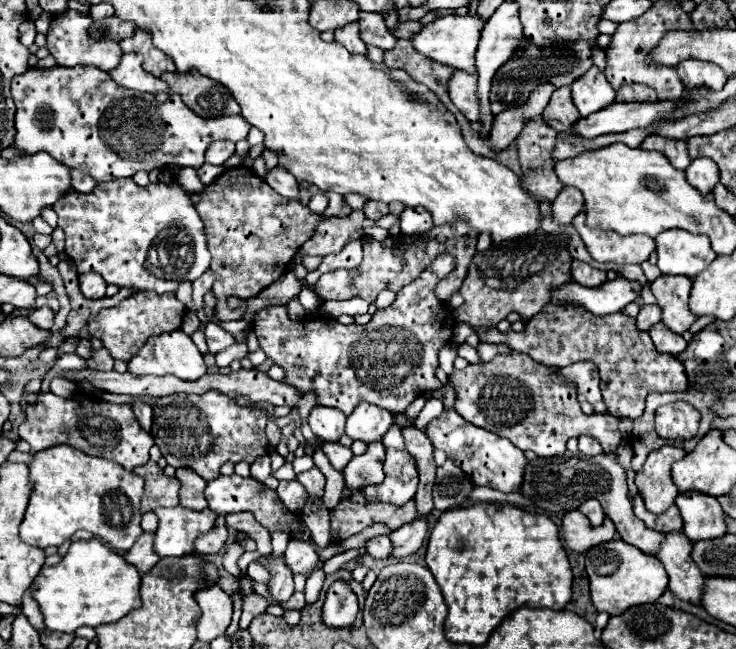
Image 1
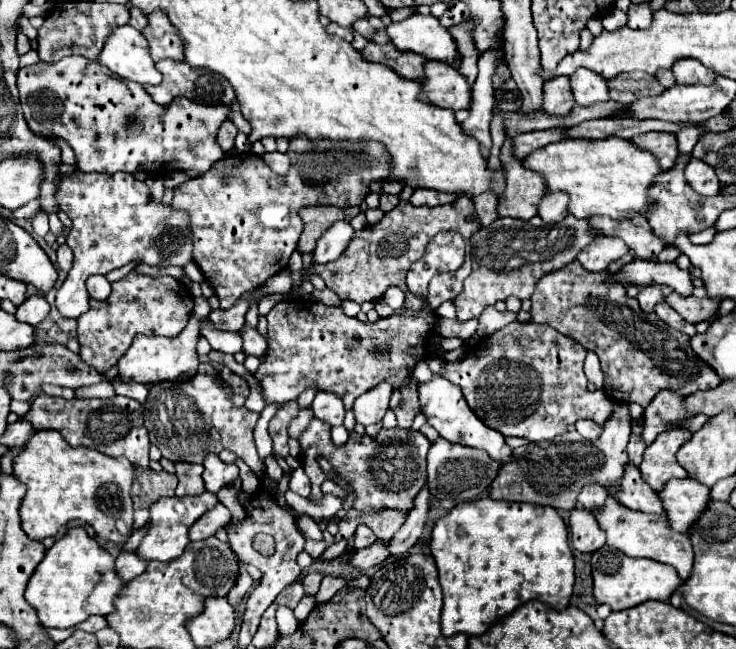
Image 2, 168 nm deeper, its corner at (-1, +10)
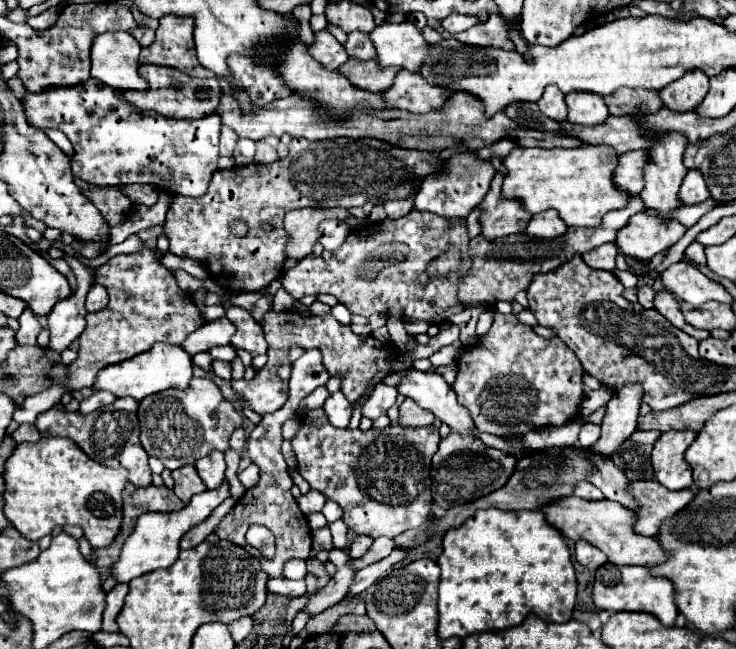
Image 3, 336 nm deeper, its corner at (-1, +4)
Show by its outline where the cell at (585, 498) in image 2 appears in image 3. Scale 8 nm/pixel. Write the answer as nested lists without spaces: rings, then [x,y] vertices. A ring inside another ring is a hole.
[[[579,481],[579,483],[575,485],[573,493],[575,493],[577,497],[581,497],[581,499],[593,499],[593,501],[597,501],[597,499],[603,499],[601,491],[599,491],[597,487],[593,487],[591,483],[587,483],[587,481]]]

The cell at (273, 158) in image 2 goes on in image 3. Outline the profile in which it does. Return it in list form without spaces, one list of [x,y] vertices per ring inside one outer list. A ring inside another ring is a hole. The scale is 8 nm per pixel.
[[[257,141],[257,153],[255,153],[255,163],[265,163],[265,165],[269,165],[269,163],[273,163],[273,161],[277,161],[279,157],[277,157],[277,151],[275,151],[275,147],[271,147],[271,145],[267,145],[267,143],[261,143],[261,141]]]

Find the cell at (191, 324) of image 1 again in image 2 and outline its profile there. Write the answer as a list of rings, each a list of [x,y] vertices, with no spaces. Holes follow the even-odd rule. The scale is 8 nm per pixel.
[[[209,317],[199,321],[199,333],[203,337],[207,337],[211,347],[217,349],[217,351],[233,355],[233,353],[243,349],[243,339],[241,339],[239,333],[235,333],[235,331],[219,331]]]

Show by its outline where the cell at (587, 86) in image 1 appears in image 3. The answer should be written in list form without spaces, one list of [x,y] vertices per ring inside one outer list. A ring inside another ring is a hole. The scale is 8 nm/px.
[[[569,93],[565,97],[567,107],[569,107],[569,123],[573,125],[601,125],[609,117],[607,105],[601,95],[589,95],[589,93]]]

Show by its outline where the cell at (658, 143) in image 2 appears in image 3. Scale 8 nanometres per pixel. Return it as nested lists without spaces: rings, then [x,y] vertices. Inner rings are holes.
[[[629,151],[619,157],[619,165],[613,173],[613,185],[619,191],[641,193],[643,189],[643,165],[647,163],[647,151]]]

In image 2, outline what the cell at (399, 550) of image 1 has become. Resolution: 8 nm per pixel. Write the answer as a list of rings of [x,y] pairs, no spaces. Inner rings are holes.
[[[377,541],[373,547],[367,547],[367,549],[359,549],[353,553],[351,557],[351,563],[355,567],[361,567],[361,569],[369,569],[373,565],[379,565],[383,563],[385,559],[389,557],[389,541]]]

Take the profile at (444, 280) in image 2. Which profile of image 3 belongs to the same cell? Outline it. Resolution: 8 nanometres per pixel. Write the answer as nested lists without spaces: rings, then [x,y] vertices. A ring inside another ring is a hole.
[[[413,211],[401,219],[387,219],[383,223],[353,229],[349,239],[337,251],[323,251],[321,255],[309,253],[293,269],[283,271],[281,283],[293,299],[329,293],[347,305],[351,313],[363,317],[381,313],[401,319],[423,319],[431,325],[441,325],[449,321],[451,315],[465,309],[457,299],[457,279],[463,273],[455,271],[453,279],[437,279],[437,275],[427,275],[427,263],[443,255],[449,245],[461,253],[463,265],[459,269],[467,271],[469,237],[465,221],[447,221],[427,211]],[[371,247],[375,251],[375,259],[371,259]]]

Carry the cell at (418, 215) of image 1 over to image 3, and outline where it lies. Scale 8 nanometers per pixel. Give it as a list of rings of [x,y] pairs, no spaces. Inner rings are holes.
[[[457,153],[447,159],[445,175],[435,175],[433,179],[425,179],[421,189],[415,195],[415,209],[419,211],[433,211],[445,219],[465,219],[477,203],[487,195],[491,179],[495,175],[495,169],[487,163],[481,163],[481,159],[473,159],[473,155]]]

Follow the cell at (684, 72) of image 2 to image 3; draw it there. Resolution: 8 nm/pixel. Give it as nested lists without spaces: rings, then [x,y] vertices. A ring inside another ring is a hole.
[[[695,69],[677,79],[677,83],[669,83],[669,87],[661,89],[659,97],[663,101],[663,107],[687,113],[701,103],[707,89],[709,89],[709,77],[703,71]]]

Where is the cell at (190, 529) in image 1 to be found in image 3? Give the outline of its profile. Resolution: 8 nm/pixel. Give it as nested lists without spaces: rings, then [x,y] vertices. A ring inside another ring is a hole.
[[[223,479],[223,483],[217,489],[211,491],[203,491],[199,495],[193,495],[191,503],[175,513],[169,515],[139,515],[133,533],[127,537],[127,541],[123,543],[123,551],[119,555],[119,561],[111,567],[111,575],[117,579],[117,583],[129,583],[135,577],[141,577],[149,571],[155,569],[167,569],[177,561],[179,555],[179,539],[195,525],[199,525],[201,521],[205,521],[211,511],[223,503],[223,499],[231,497],[229,493],[229,483],[227,479]]]

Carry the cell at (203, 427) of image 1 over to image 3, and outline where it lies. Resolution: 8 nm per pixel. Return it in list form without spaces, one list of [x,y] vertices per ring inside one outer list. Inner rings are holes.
[[[191,379],[189,387],[179,391],[179,389],[169,389],[151,397],[145,397],[139,403],[139,427],[141,427],[141,445],[143,449],[151,455],[157,457],[165,469],[175,471],[183,465],[193,465],[197,459],[209,455],[211,451],[227,451],[229,449],[229,437],[237,427],[243,427],[243,417],[235,411],[235,407],[223,399],[219,387],[209,379]]]

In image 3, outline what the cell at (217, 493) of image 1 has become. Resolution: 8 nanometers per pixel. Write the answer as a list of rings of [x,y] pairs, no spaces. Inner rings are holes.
[[[211,451],[207,457],[203,457],[195,463],[195,469],[197,469],[199,477],[203,479],[203,483],[207,485],[207,489],[221,485],[221,479],[223,479],[221,467],[225,467],[225,459],[223,459],[221,451]]]

